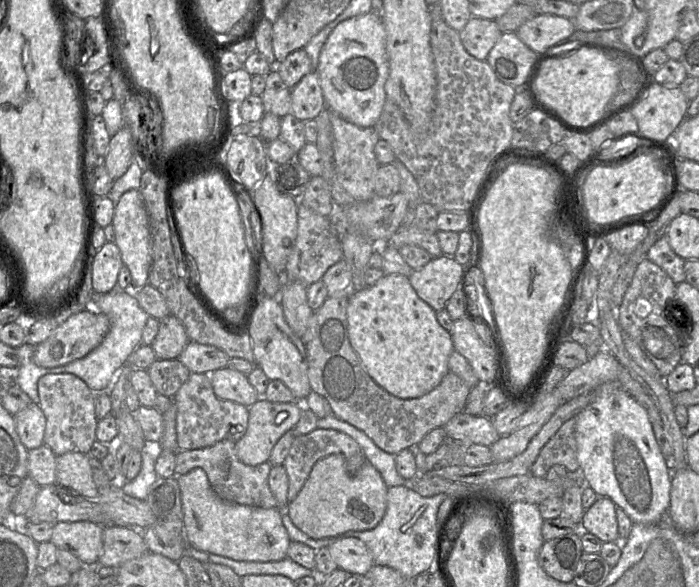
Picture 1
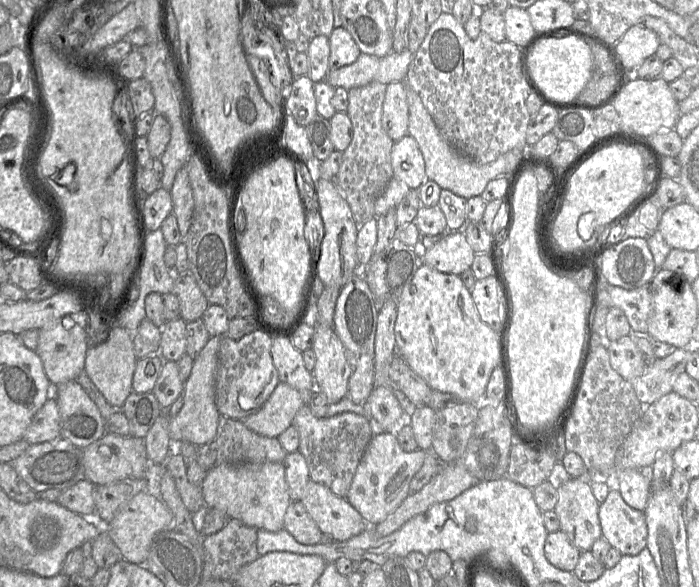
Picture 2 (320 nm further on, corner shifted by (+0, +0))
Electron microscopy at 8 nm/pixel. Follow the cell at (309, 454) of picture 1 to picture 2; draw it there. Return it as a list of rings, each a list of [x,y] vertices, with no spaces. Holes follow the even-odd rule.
[[[308,404],[293,419],[299,433],[299,449],[308,466],[310,480],[328,487],[335,495],[346,498],[357,466],[373,437],[369,421],[358,414],[344,412],[332,417],[315,417]]]

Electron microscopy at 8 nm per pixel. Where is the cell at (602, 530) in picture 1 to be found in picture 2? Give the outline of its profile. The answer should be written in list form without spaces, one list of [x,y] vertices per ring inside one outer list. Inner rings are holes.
[[[611,487],[606,499],[599,505],[598,517],[602,536],[622,555],[637,555],[647,546],[648,529],[645,513],[630,507],[617,487]]]

